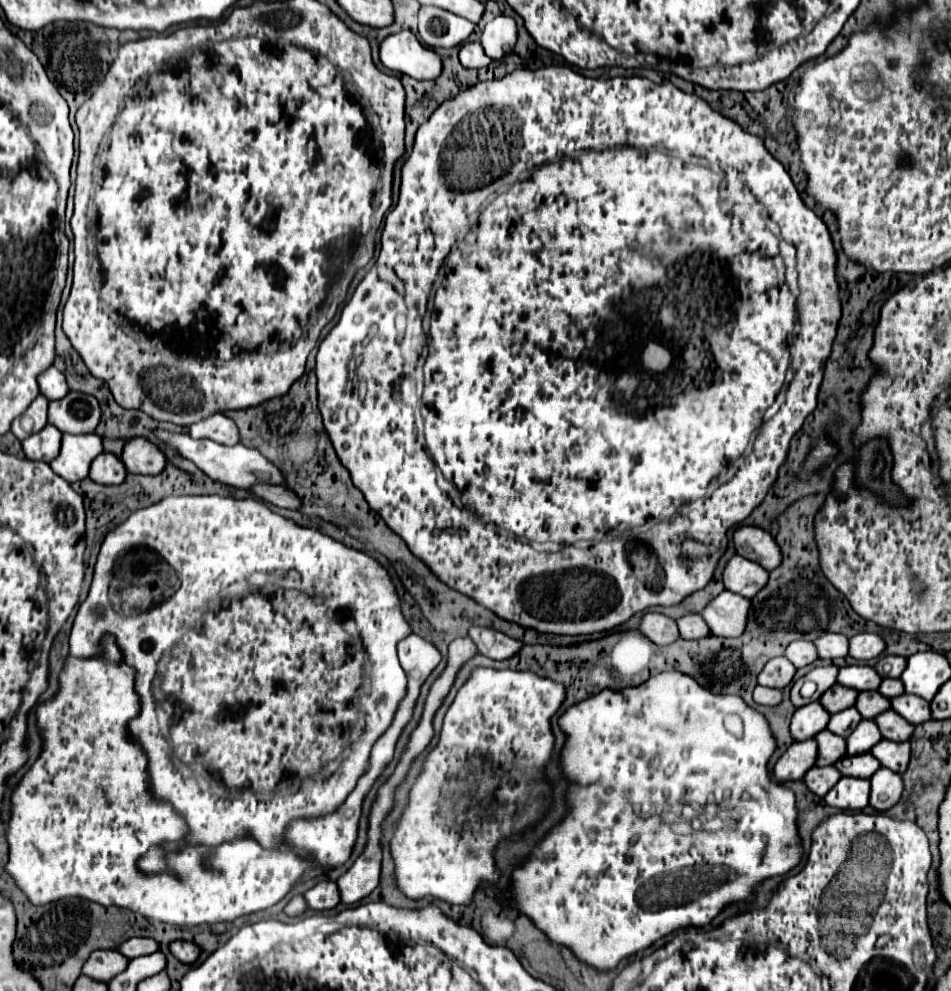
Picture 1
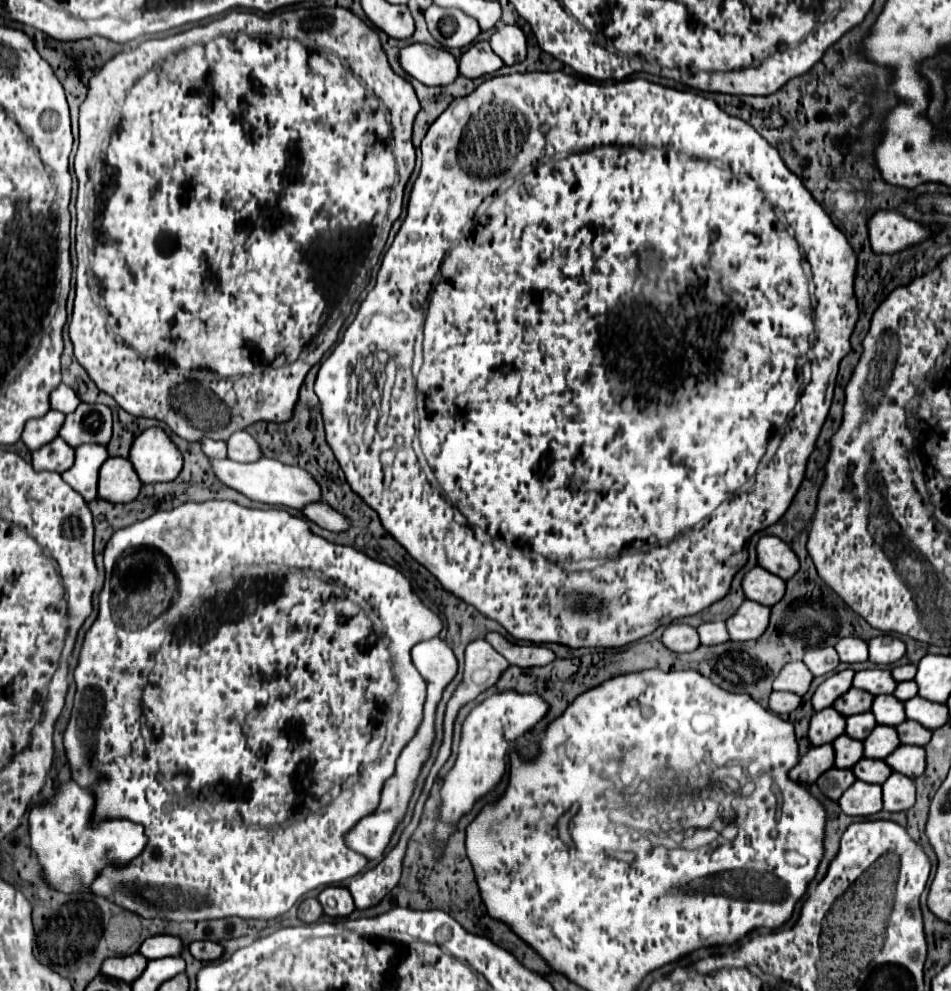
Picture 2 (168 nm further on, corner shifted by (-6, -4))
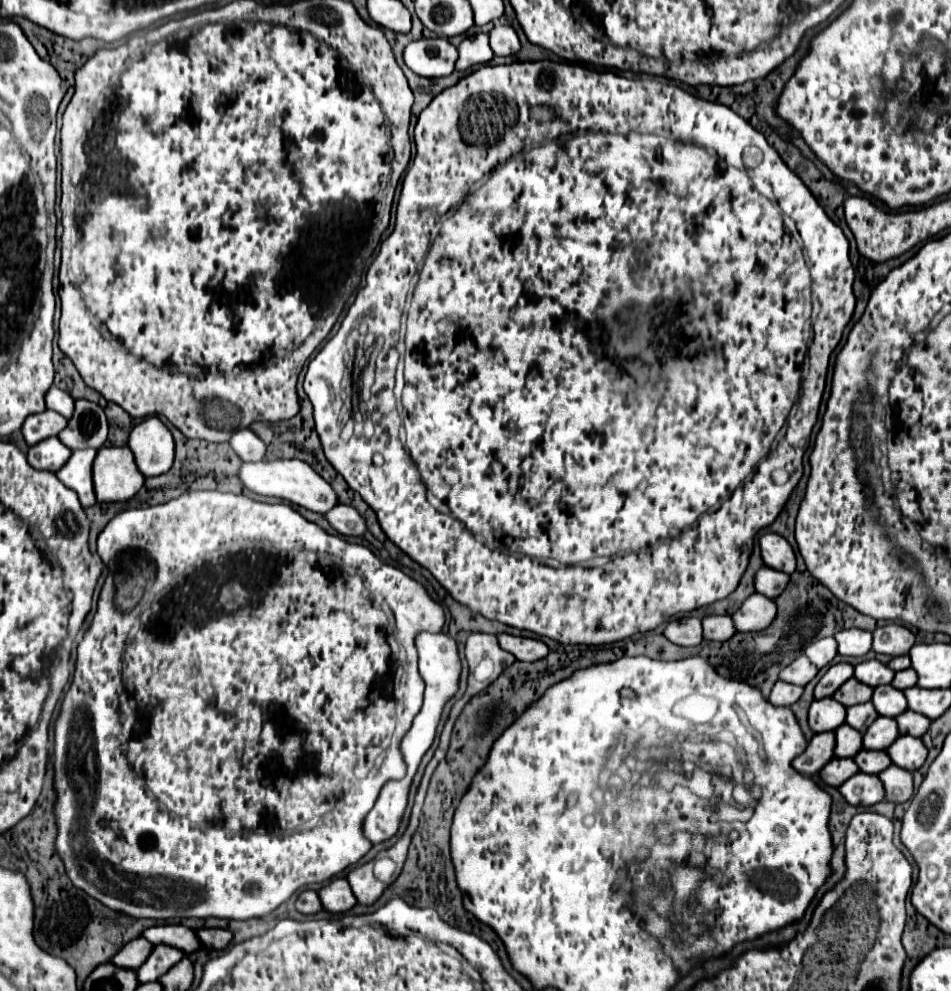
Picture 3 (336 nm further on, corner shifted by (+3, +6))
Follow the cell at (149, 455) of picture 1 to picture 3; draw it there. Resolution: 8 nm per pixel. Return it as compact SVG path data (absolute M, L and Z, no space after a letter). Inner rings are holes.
M156 416L146 418L132 430L128 446L136 452L136 464L146 478L168 472L174 462L172 434Z

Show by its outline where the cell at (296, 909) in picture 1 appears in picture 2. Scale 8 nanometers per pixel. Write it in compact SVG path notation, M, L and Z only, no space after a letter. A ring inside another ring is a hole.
M315 898L303 900L303 902L299 904L299 910L297 910L299 920L303 920L303 922L307 922L307 924L319 920L321 914L323 914L323 908L321 908L321 904L319 904Z

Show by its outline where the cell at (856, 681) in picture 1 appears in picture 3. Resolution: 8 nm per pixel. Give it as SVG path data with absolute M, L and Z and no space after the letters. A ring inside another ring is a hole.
M866 660L866 662L860 662L856 666L856 680L868 684L868 686L880 686L880 684L890 684L892 678L894 678L894 670L890 670L888 666L884 666L882 662L878 660Z

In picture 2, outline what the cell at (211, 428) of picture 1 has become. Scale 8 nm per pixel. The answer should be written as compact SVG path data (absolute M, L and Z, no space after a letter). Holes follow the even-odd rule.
M239 430L227 440L227 456L237 462L253 462L261 458L261 450L245 430Z

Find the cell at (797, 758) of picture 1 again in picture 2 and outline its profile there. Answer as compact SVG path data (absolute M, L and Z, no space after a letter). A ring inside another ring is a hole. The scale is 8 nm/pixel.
M825 744L825 746L817 746L811 748L795 768L791 768L789 778L793 782L799 784L813 784L825 770L829 770L833 766L833 746Z

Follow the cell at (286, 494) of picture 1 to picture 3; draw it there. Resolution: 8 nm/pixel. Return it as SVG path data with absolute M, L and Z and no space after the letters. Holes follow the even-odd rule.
M338 504L326 514L330 526L344 536L362 536L366 532L366 520L352 508Z

